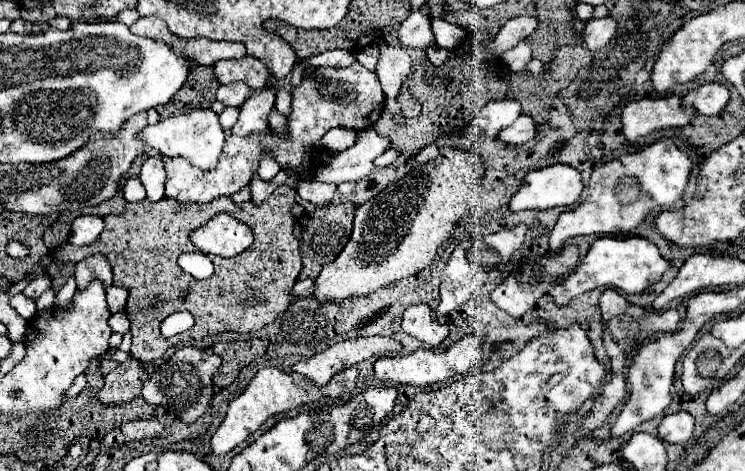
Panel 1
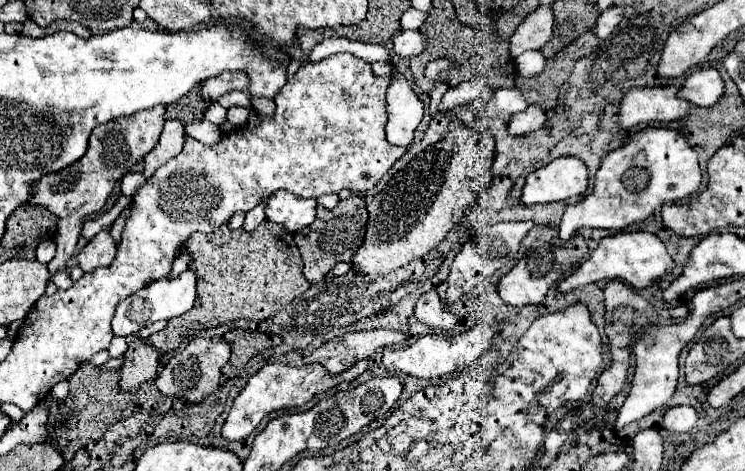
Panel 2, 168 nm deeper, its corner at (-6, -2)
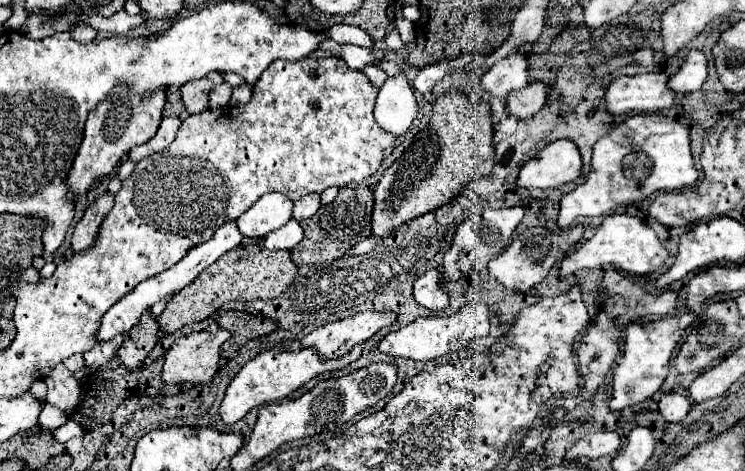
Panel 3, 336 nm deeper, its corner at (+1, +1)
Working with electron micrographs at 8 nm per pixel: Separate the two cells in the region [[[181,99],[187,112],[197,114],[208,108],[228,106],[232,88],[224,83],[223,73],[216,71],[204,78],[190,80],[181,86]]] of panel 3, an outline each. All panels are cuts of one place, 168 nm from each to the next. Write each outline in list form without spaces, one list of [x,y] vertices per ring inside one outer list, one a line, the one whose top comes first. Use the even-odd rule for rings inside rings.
[[[216,71],[204,78],[190,80],[181,86],[181,99],[189,115],[208,109],[208,96],[219,84],[224,84],[224,76],[223,73]]]
[[[219,84],[211,90],[208,96],[208,108],[224,108],[228,106],[228,102],[231,98],[232,88],[229,84]]]

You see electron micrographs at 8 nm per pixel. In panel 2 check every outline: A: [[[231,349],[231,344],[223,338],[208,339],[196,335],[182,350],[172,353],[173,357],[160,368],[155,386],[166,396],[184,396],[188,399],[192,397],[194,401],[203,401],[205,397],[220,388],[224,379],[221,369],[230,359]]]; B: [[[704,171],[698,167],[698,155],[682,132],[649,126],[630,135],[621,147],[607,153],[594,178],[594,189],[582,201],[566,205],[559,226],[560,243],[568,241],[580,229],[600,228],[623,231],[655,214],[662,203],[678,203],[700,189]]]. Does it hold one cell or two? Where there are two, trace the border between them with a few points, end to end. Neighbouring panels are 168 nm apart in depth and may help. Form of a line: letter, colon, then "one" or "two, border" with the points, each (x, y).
A: one
B: one

